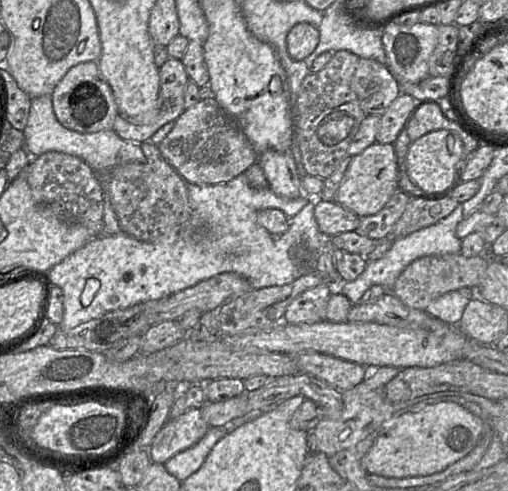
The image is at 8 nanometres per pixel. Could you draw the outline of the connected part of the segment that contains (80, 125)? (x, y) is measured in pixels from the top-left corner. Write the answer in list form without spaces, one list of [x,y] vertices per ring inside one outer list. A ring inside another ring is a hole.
[[[95,61],[79,63],[70,68],[54,88],[51,98],[53,111],[59,123],[79,133],[112,130],[115,118],[119,114],[112,89]]]

